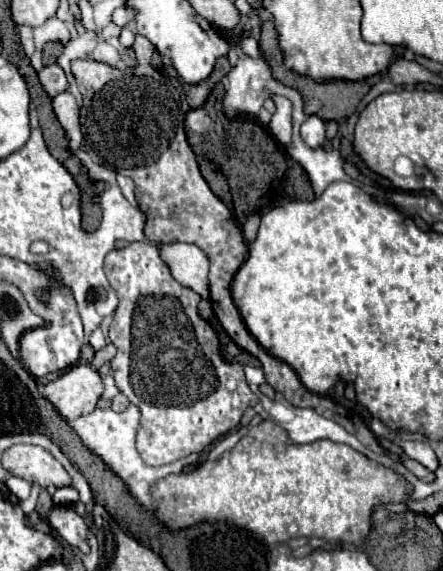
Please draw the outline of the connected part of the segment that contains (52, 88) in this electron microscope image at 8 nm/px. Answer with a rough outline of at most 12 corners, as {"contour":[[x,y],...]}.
{"contour":[[59,65],[39,71],[49,97],[67,91],[65,71]]}

